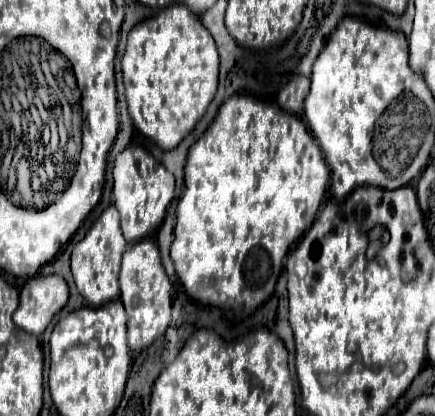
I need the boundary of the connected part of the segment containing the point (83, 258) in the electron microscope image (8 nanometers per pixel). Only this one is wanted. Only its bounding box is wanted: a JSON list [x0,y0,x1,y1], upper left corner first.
[70,206,126,306]

